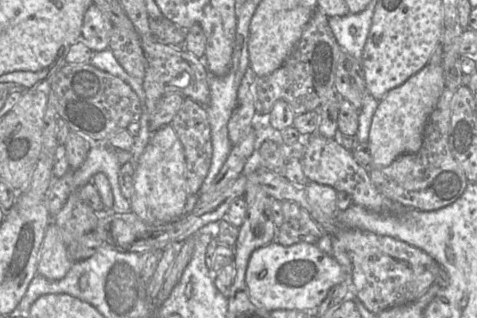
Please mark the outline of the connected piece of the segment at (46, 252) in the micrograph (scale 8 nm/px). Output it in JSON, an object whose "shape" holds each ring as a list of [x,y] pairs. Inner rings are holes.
{"shape":[[[52,221],[46,229],[40,249],[37,274],[49,280],[60,280],[68,273],[72,264],[59,229]]]}

